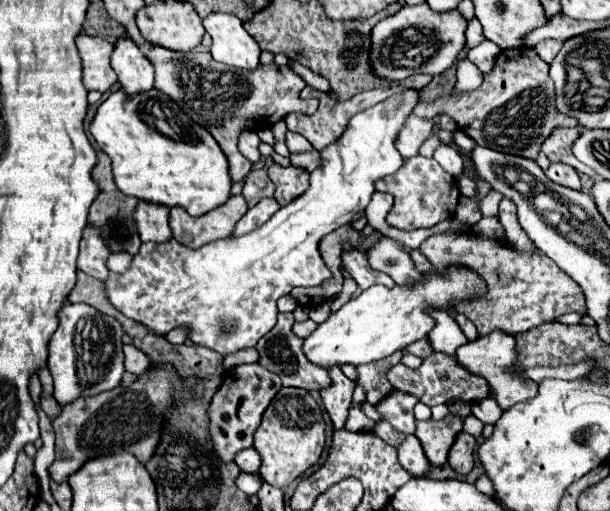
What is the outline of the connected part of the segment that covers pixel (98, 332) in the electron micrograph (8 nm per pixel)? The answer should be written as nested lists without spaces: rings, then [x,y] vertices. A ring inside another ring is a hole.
[[[66,302],[58,312],[60,326],[48,344],[48,368],[54,378],[54,398],[60,406],[72,404],[76,398],[96,396],[106,390],[114,390],[122,382],[124,354],[122,336],[124,328],[114,318],[90,304]]]

